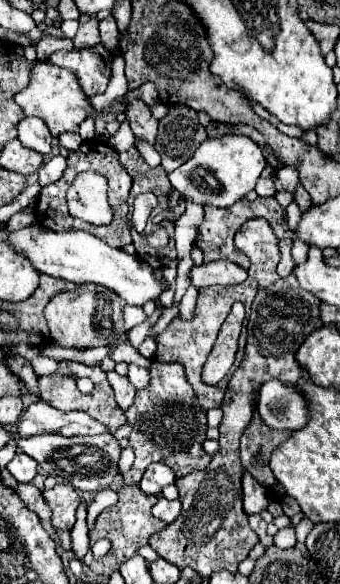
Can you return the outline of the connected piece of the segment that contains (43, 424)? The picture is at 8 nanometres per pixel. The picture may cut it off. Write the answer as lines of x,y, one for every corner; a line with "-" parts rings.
45,401
29,405
17,421
17,433
25,439
41,433
59,433
65,437
75,437
75,435
99,435
103,431
107,429
101,423
97,423
89,413
61,411

